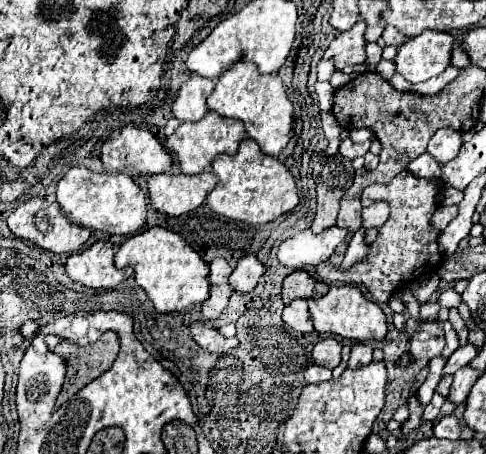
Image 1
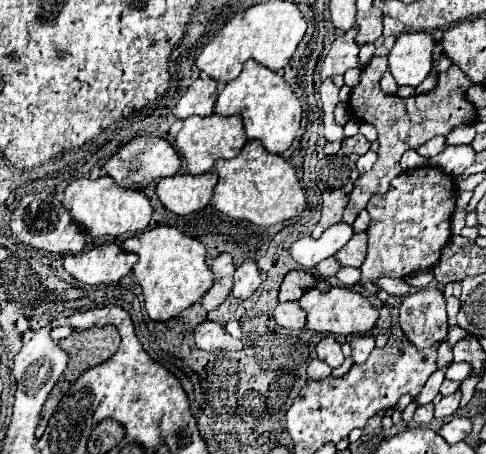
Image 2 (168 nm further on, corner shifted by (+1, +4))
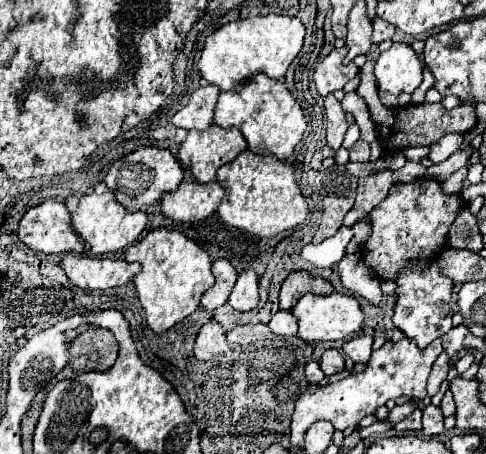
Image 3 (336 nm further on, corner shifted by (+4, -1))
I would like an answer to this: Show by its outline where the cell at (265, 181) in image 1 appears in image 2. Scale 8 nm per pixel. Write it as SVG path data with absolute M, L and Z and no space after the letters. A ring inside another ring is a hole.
M249 139L241 153L233 159L219 159L215 163L219 183L213 191L213 205L233 219L245 219L255 225L275 225L301 215L307 205L295 169L281 157L267 153L261 141Z

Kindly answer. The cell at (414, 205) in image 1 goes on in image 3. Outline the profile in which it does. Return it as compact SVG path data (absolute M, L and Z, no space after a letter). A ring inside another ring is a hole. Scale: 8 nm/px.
M418 178L408 184L394 184L388 198L372 210L372 234L364 244L364 262L374 268L382 280L394 280L404 262L416 258L434 260L446 246L446 234L464 200L458 194L444 194L438 180Z

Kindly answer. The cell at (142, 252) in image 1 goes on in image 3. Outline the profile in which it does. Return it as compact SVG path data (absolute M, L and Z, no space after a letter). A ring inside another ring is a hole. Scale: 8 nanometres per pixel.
M152 230L144 240L128 246L124 260L140 262L142 270L134 278L140 304L144 306L148 326L160 334L174 324L190 316L198 306L202 294L214 284L214 274L210 270L210 258L204 248L194 240L186 238L174 230Z

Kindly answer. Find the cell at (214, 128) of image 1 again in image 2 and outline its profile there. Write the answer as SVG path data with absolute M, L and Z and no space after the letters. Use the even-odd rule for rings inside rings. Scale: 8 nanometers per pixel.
M211 113L207 117L199 117L199 115L187 117L183 121L183 129L177 133L175 145L185 159L187 171L191 175L201 175L201 173L207 173L217 159L233 159L243 149L245 141L247 141L247 135L243 131L243 119L239 115L221 117L217 113Z

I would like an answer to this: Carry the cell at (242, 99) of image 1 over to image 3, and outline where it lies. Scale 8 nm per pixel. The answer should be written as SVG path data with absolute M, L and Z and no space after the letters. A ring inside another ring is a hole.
M256 74L248 84L230 92L222 92L214 112L214 122L224 130L232 126L238 128L248 142L248 150L252 150L254 154L272 154L280 160L286 160L294 152L306 130L306 118L300 104L288 92L284 82L272 80L266 74Z

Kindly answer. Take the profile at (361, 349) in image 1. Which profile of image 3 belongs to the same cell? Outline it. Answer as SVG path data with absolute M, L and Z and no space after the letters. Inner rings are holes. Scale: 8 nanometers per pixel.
M370 334L354 336L352 340L348 340L348 342L342 346L342 350L344 350L344 354L350 356L354 362L368 362L370 352L372 352L372 336L370 336Z

